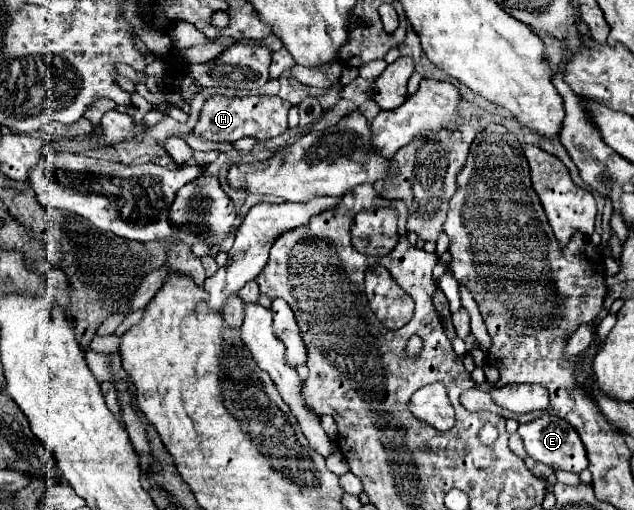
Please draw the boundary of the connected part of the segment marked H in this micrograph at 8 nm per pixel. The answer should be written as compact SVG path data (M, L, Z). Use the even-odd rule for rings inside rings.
M209 96L203 104L199 120L193 128L193 136L201 140L217 140L217 142L235 142L243 136L255 136L261 140L275 138L283 134L287 126L287 112L291 104L281 100L279 96Z

